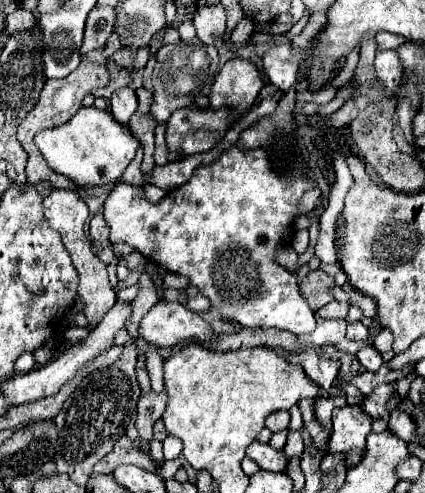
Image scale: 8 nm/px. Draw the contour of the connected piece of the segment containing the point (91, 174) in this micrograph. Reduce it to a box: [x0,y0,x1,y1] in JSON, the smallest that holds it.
[35,106,139,188]

